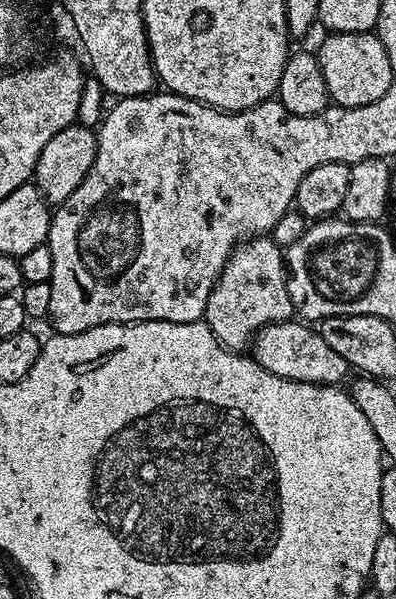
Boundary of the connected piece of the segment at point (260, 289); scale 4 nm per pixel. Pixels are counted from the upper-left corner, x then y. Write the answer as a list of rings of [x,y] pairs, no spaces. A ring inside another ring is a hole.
[[[255,236],[239,242],[234,247],[229,260],[224,264],[222,275],[216,280],[208,296],[204,315],[206,326],[212,328],[220,345],[235,352],[245,351],[253,343],[259,330],[263,330],[265,326],[273,322],[288,322],[295,317],[292,296],[288,296],[287,273],[283,247],[276,245],[273,237]]]

